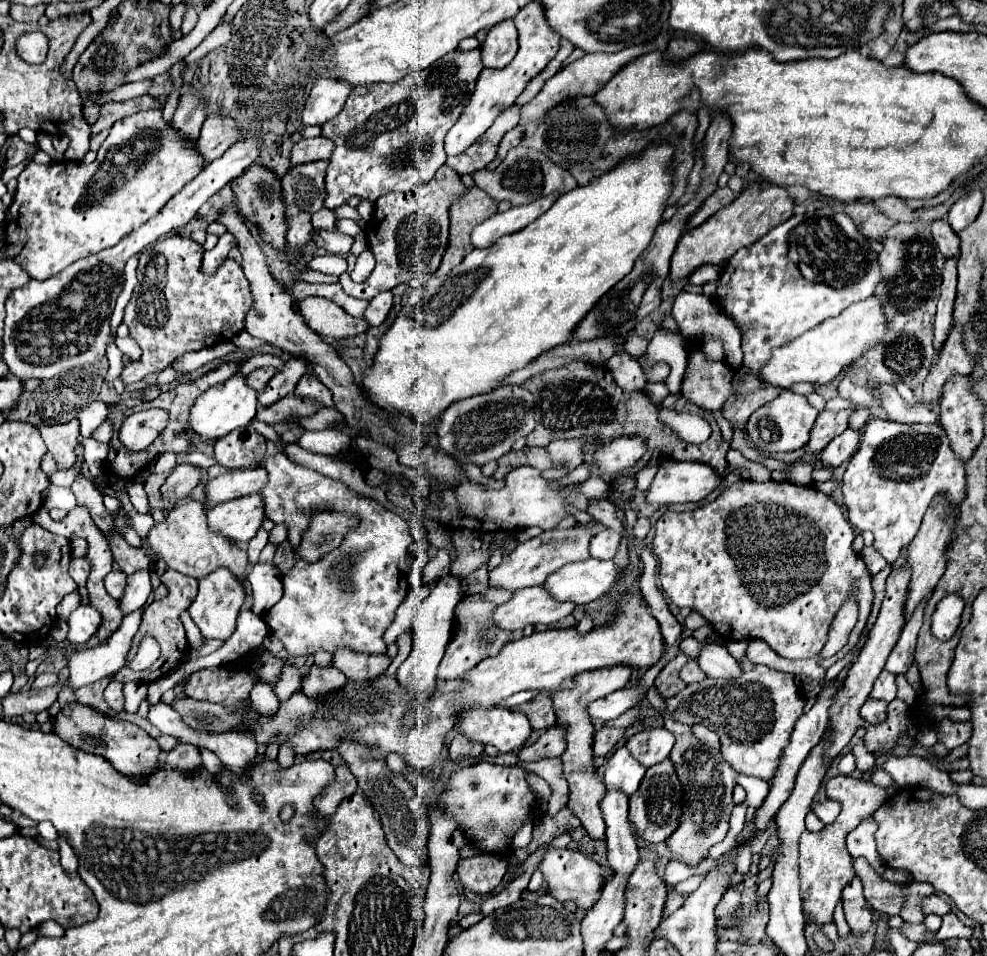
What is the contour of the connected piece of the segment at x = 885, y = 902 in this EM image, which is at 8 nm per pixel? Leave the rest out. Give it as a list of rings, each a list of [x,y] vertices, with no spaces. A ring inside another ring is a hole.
[[[864,857],[854,859],[854,869],[856,875],[862,879],[864,897],[868,899],[868,903],[876,911],[882,911],[886,915],[898,915],[904,900],[900,886],[878,877],[864,861]]]

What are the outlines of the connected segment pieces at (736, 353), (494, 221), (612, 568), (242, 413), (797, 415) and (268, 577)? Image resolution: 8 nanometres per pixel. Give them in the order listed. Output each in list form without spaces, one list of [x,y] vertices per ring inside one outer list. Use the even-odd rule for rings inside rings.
[[[682,291],[672,307],[672,317],[676,319],[676,325],[680,329],[680,333],[688,339],[688,337],[700,337],[704,341],[708,341],[710,337],[720,337],[724,341],[724,355],[726,355],[726,363],[734,369],[738,369],[742,365],[742,349],[740,349],[740,333],[734,327],[734,323],[724,315],[722,307],[714,301],[708,299],[704,295],[694,295],[688,291]]]
[[[552,193],[548,197],[540,197],[532,203],[510,207],[504,213],[492,215],[488,221],[476,225],[476,229],[472,231],[472,245],[478,247],[478,249],[486,249],[496,239],[500,239],[502,235],[510,235],[510,233],[516,233],[516,231],[524,229],[534,219],[538,219],[558,197],[560,197],[558,193]]]
[[[586,559],[582,563],[564,565],[548,577],[544,583],[552,597],[560,597],[560,601],[572,601],[576,605],[586,605],[594,599],[606,595],[620,579],[620,571],[614,561],[602,559]]]
[[[238,373],[226,379],[224,383],[210,387],[196,399],[190,415],[190,427],[194,433],[200,435],[200,439],[220,439],[230,431],[248,425],[256,415],[256,403],[258,403],[258,391],[248,385],[248,377],[244,373]]]
[[[784,389],[774,401],[762,405],[760,409],[756,409],[750,415],[750,419],[746,423],[746,431],[748,431],[748,437],[752,439],[752,443],[764,453],[796,451],[808,443],[810,429],[814,425],[816,415],[818,415],[818,411],[806,401],[804,395],[796,395],[788,389]]]
[[[256,563],[248,573],[250,585],[250,609],[256,615],[272,609],[282,599],[282,581],[280,571],[272,563]]]

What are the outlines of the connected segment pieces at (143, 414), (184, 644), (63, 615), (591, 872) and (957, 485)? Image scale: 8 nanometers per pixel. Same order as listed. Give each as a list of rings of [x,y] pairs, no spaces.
[[[150,409],[150,411],[140,411],[124,419],[120,427],[120,441],[132,449],[140,451],[146,449],[168,425],[170,413],[164,409]]]
[[[166,569],[166,571],[162,573],[160,581],[166,583],[168,595],[166,595],[164,599],[154,601],[154,603],[150,603],[150,605],[146,607],[146,611],[144,611],[144,615],[142,615],[140,629],[138,629],[138,633],[134,635],[134,641],[132,641],[132,649],[130,649],[130,653],[128,653],[128,661],[134,659],[134,655],[136,655],[136,651],[138,651],[138,645],[140,645],[140,641],[144,639],[144,635],[154,637],[154,639],[158,641],[162,653],[160,653],[158,661],[156,661],[150,669],[132,671],[128,665],[122,667],[122,669],[116,673],[116,681],[122,681],[122,683],[128,683],[128,681],[152,683],[152,681],[156,681],[156,679],[162,679],[162,677],[174,673],[174,671],[184,663],[184,659],[186,659],[186,655],[188,655],[188,641],[186,641],[184,625],[182,625],[182,621],[180,621],[180,613],[186,611],[188,605],[194,601],[196,591],[198,591],[198,583],[196,583],[194,577],[188,577],[188,575],[182,575],[182,573],[176,573],[176,571],[170,571],[170,569]]]
[[[74,591],[72,595],[68,593],[68,595],[60,601],[60,605],[58,605],[58,617],[60,617],[60,619],[68,619],[70,613],[80,607],[80,603],[82,603],[82,599],[80,599],[80,593],[78,593],[78,591]]]
[[[546,847],[544,857],[536,869],[544,873],[544,879],[548,883],[548,893],[552,897],[556,897],[558,901],[572,899],[582,909],[590,909],[592,905],[596,905],[596,901],[600,897],[600,889],[604,887],[604,881],[608,881],[608,877],[612,877],[610,869],[600,867],[596,861],[592,861],[588,855],[584,855],[576,849]]]
[[[872,419],[864,431],[862,431],[862,441],[852,455],[844,479],[842,479],[842,493],[844,493],[844,505],[848,509],[848,521],[858,529],[858,531],[872,531],[874,533],[874,547],[880,551],[880,555],[888,561],[894,563],[914,535],[920,529],[922,517],[930,505],[930,501],[938,495],[944,493],[952,503],[960,503],[964,499],[964,465],[962,459],[952,451],[950,439],[946,437],[946,431],[940,425],[902,425],[894,421],[882,421],[882,419]]]

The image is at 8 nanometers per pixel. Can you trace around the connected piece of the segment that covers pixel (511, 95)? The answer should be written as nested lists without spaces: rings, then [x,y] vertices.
[[[532,1],[528,7],[524,7],[514,17],[514,23],[516,23],[518,33],[520,33],[520,49],[518,49],[516,57],[512,59],[512,63],[508,67],[504,67],[504,69],[484,69],[480,73],[480,77],[476,81],[474,95],[470,97],[470,101],[464,107],[464,111],[462,111],[460,119],[456,121],[456,125],[446,135],[446,153],[448,155],[460,155],[474,141],[478,141],[486,133],[486,129],[494,123],[496,115],[516,101],[516,97],[524,91],[528,81],[534,79],[554,59],[554,55],[560,49],[562,37],[548,25],[546,15],[544,15],[544,5],[540,5],[540,1]]]

